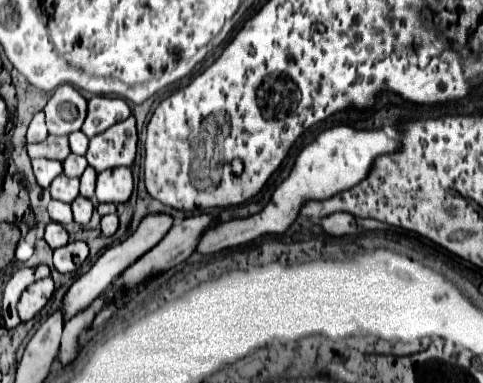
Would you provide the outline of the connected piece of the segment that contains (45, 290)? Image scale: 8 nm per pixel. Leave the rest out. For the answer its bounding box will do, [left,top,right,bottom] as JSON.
[18,276,54,322]

